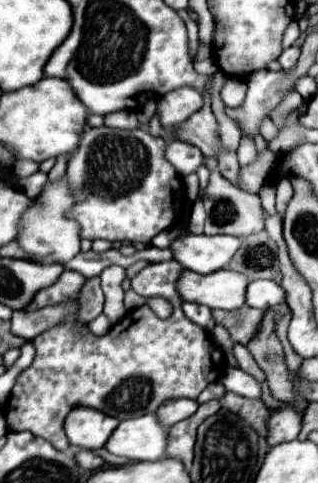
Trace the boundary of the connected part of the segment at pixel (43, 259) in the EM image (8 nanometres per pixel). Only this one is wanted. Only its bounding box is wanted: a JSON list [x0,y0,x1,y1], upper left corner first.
[16,177,80,265]

